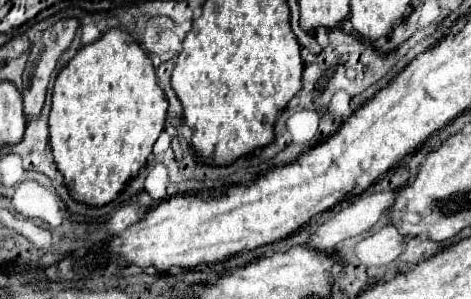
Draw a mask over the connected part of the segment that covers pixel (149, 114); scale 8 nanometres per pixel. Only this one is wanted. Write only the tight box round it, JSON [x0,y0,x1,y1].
[49,30,167,206]

